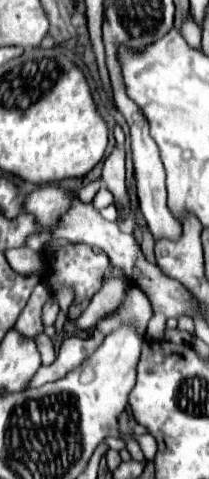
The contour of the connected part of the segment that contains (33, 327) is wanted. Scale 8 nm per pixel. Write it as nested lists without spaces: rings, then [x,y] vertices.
[[[40,283],[40,285],[32,291],[32,295],[30,295],[26,307],[24,307],[24,311],[20,313],[20,317],[18,317],[18,321],[16,321],[16,329],[18,329],[22,335],[34,337],[34,335],[38,335],[38,333],[44,331],[40,315],[42,315],[42,307],[44,307],[44,303],[50,299],[50,295],[52,295],[52,293],[50,293],[50,289],[48,289],[44,283]]]

